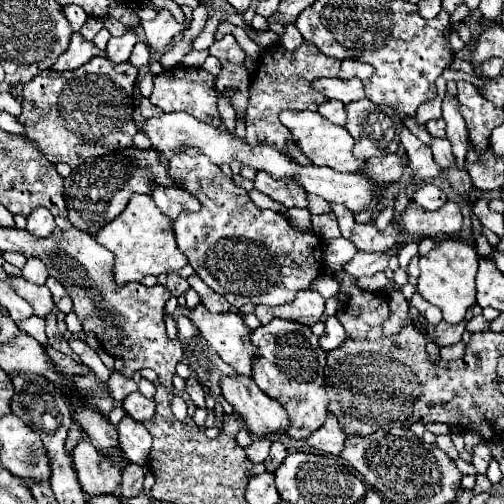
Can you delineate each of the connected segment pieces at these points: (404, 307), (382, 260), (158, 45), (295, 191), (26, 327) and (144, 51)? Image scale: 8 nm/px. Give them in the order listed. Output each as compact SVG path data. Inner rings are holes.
M390 292L388 306L390 306L390 318L382 324L382 330L386 336L392 336L398 334L404 326L412 324L412 318L408 314L408 302L402 296L402 292Z
M390 250L390 252L384 252L384 254L378 254L378 252L358 252L350 262L342 264L342 268L352 274L354 278L360 278L360 276L374 276L376 272L384 270L388 266L388 260L390 256L396 256L398 252Z
M160 10L154 20L142 22L142 28L146 32L148 46L160 54L166 50L166 46L172 42L172 38L184 30L184 26L174 20L170 10Z
M256 172L254 178L254 188L270 196L272 200L280 202L286 208L306 208L306 192L294 182L294 180L274 180L264 172Z
M32 316L28 320L22 320L18 322L18 328L24 330L28 336L32 336L34 340L38 340L40 344L46 344L46 332L44 332L44 326L46 326L46 320L40 318L40 316Z
M138 42L138 44L134 46L132 54L130 54L130 64L134 64L136 68L142 68L142 66L146 66L148 62L150 62L150 50L148 50L148 46L142 44L142 42Z

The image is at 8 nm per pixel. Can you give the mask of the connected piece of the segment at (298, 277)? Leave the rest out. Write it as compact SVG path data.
M180 152L170 160L170 176L180 182L184 190L196 196L202 204L200 212L182 212L178 220L172 224L176 234L176 244L180 252L188 258L188 264L196 270L196 274L218 294L222 294L232 306L240 308L244 304L268 304L278 306L292 302L296 292L306 290L310 282L322 270L322 246L314 242L312 232L300 232L290 222L272 210L260 210L252 204L246 190L234 186L234 182L210 162L208 156L188 156Z

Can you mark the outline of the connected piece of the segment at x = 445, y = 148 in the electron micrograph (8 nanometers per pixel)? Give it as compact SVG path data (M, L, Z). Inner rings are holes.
M434 138L430 148L435 162L444 170L454 165L451 144L447 139Z

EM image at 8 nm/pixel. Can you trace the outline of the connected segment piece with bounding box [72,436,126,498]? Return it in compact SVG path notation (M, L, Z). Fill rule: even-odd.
M84 436L72 450L72 462L78 474L78 484L88 498L100 494L114 494L122 482L122 468L126 462L110 462Z

